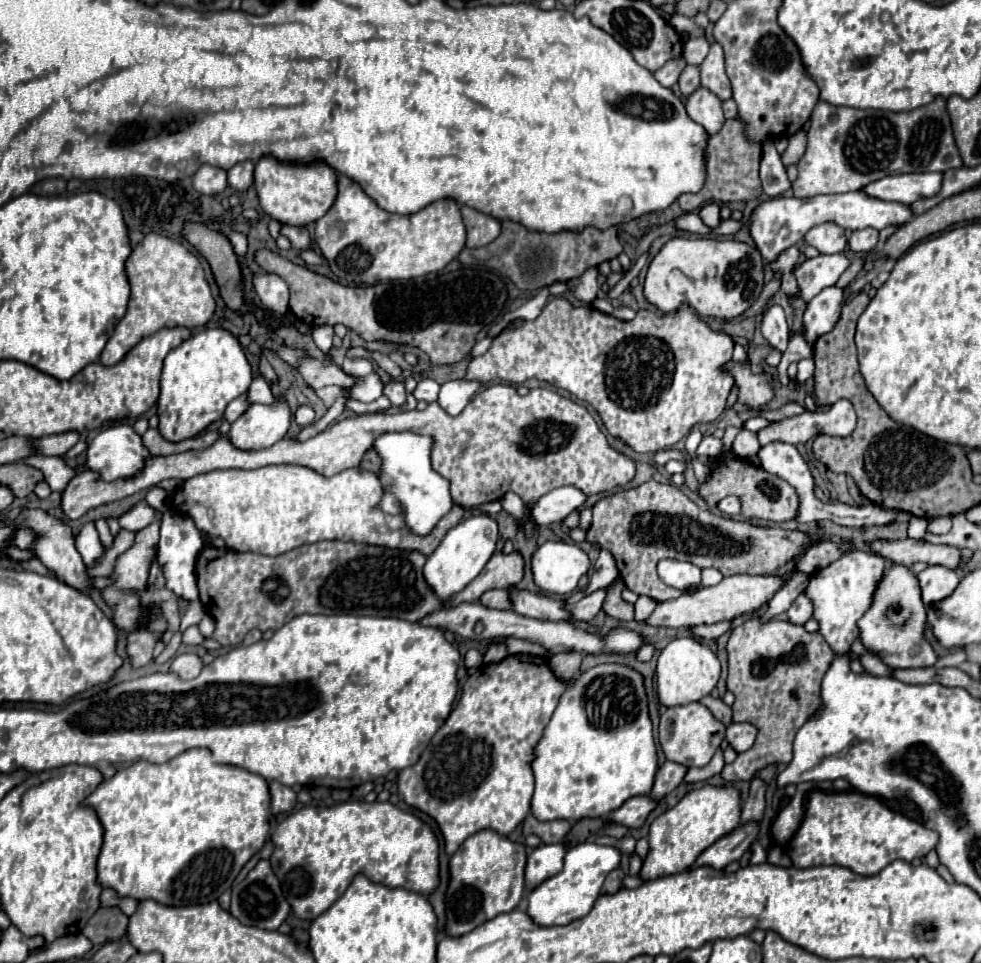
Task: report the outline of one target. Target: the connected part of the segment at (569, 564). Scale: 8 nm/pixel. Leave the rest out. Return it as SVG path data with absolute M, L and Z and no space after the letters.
M547 541L531 555L535 585L551 595L567 595L577 587L581 575L589 571L587 553L565 541Z

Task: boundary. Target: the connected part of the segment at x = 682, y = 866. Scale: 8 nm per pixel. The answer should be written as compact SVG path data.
M703 785L701 789L693 789L689 791L675 807L667 809L663 815L659 815L651 827L649 827L649 855L643 861L643 869L641 869L641 879L649 881L649 879L657 879L657 877L667 877L667 875L675 875L675 873L683 873L685 869L689 869L695 859L707 849L711 847L717 839L729 835L731 831L737 829L741 819L741 793L735 787L715 787L715 785Z

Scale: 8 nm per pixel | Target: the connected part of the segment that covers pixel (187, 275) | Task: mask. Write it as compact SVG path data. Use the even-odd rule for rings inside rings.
M147 233L143 241L133 247L129 259L125 261L125 275L131 287L129 305L99 357L103 365L119 363L143 337L157 333L163 327L203 327L215 313L215 299L211 297L203 267L199 259L179 241L157 233Z

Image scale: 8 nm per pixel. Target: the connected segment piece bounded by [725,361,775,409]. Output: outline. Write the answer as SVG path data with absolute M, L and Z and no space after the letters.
M729 363L725 365L725 369L729 369L739 385L739 403L753 407L753 409L761 409L763 405L767 405L773 397L775 397L775 389L773 389L773 375L769 373L757 373L753 375L749 365L737 365L737 363Z

